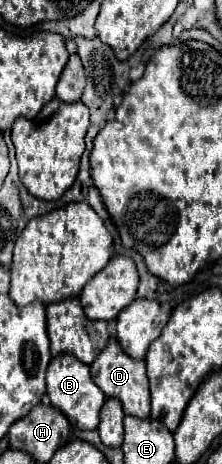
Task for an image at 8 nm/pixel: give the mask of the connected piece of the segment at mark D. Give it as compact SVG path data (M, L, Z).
M115 336L107 340L105 348L97 354L97 360L93 360L89 368L95 384L105 392L105 396L121 400L125 414L131 414L137 418L149 418L149 382L145 374L145 362L133 360L131 356L127 356L117 344Z

